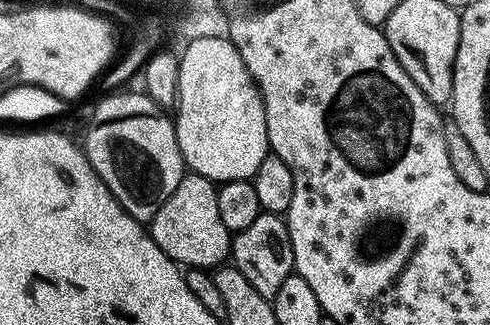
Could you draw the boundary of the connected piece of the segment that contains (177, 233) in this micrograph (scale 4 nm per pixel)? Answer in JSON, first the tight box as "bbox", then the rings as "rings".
{"bbox":[147,172,231,271],"rings":[[[187,172],[179,180],[179,188],[163,200],[159,212],[147,226],[150,236],[171,261],[185,268],[212,271],[231,254],[231,231],[219,216],[217,186],[201,174]]]}

